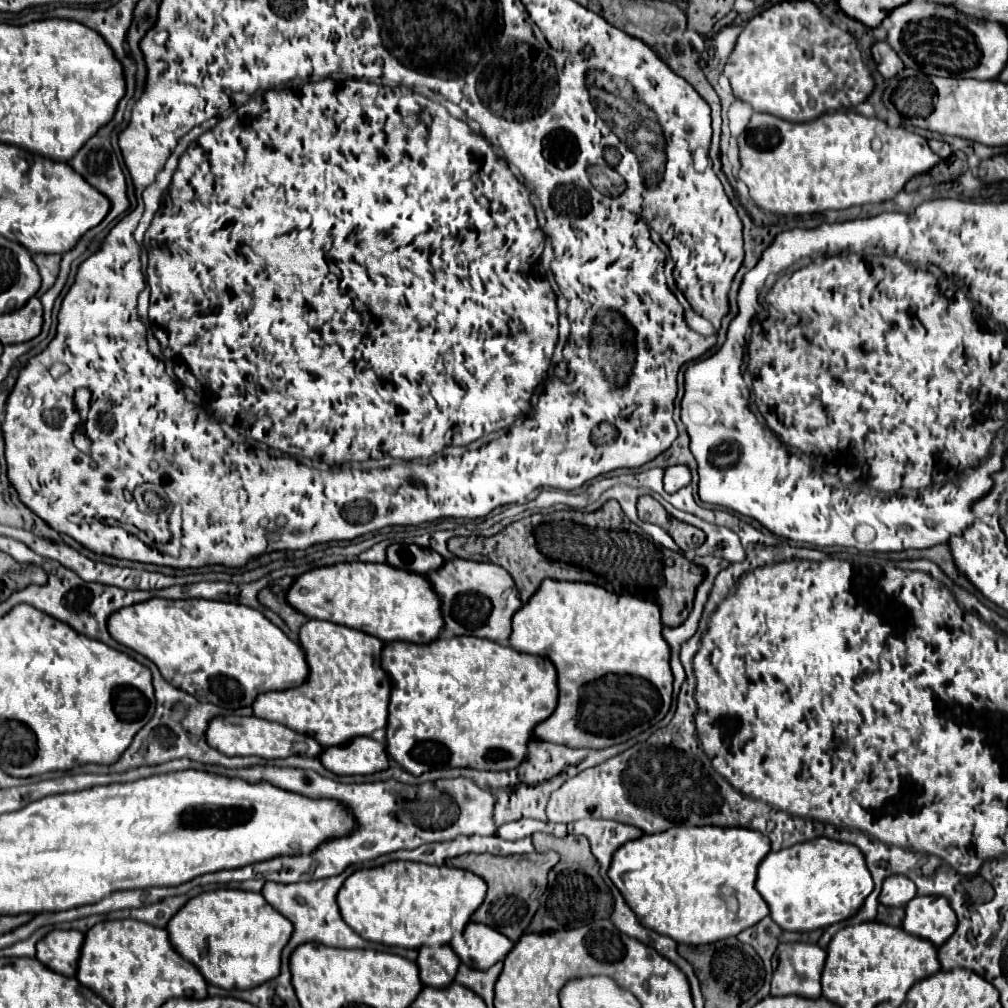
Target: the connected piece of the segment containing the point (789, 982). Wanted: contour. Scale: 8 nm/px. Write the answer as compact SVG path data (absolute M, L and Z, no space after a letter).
M780 943L772 957L772 995L820 997L826 951L814 943Z

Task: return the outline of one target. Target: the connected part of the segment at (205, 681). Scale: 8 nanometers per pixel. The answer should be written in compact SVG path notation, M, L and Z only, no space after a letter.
M154 597L112 613L108 633L120 645L150 659L170 685L228 711L252 705L260 693L296 687L308 677L302 647L246 605Z

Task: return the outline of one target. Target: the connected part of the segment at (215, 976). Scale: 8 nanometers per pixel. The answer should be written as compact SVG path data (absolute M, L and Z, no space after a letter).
M218 889L190 899L168 923L170 941L184 959L194 963L210 985L222 989L254 989L280 975L282 949L294 925L260 893Z

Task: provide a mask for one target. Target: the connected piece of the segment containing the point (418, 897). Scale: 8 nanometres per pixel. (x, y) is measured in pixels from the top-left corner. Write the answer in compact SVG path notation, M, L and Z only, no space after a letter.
M394 861L384 867L376 869L360 869L352 873L342 891L338 893L338 907L342 911L342 919L362 935L366 941L390 945L390 947L404 947L404 949L418 949L418 947L434 947L442 943L450 943L454 933L462 933L466 923L470 921L472 913L482 905L486 897L486 881L478 875L462 869L450 867L434 867L424 863L412 861Z

